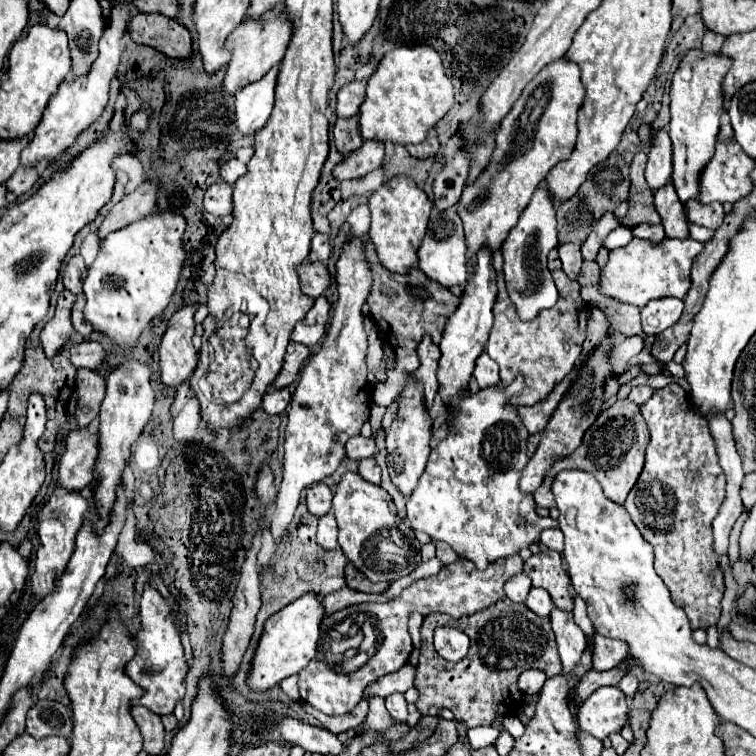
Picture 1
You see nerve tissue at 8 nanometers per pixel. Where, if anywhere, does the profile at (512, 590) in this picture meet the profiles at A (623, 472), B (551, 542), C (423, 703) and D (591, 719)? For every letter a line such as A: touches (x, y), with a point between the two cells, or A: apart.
A: apart
B: apart
C: touches (513, 600)
D: apart

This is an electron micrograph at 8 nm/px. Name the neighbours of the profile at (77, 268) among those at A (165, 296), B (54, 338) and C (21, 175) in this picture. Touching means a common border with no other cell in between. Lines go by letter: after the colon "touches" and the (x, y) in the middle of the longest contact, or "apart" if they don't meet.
A: touches (83, 281)
B: touches (71, 291)
C: apart

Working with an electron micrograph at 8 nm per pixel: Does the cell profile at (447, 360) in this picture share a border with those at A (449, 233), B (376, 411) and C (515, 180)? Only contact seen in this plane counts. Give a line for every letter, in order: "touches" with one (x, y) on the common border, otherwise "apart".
A: touches (467, 278)
B: apart
C: touches (477, 252)

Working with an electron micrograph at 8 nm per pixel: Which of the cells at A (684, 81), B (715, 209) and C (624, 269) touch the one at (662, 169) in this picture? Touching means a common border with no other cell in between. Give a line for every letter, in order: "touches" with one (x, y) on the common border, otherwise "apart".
A: touches (671, 152)
B: apart
C: apart

